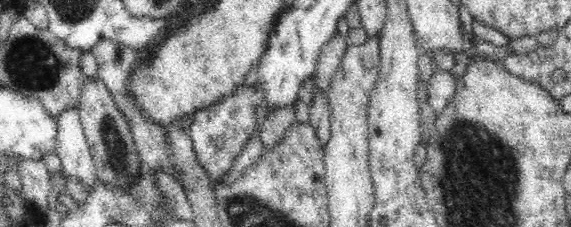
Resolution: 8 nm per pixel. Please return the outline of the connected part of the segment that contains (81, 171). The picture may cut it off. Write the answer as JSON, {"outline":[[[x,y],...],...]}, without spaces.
{"outline":[[[78,107],[65,108],[59,116],[57,116],[57,146],[55,152],[61,158],[63,170],[67,172],[67,176],[73,176],[82,183],[89,191],[96,180],[96,168],[91,154],[91,149],[84,133]]]}

